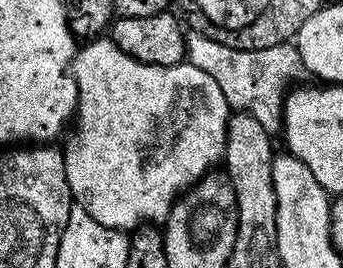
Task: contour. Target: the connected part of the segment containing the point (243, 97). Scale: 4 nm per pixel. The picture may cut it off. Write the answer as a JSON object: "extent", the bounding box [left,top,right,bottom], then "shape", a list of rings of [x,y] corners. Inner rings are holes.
{"extent":[186,34,304,134],"shape":[[[190,34],[186,38],[186,60],[192,66],[204,70],[204,74],[216,78],[231,109],[251,112],[256,122],[260,122],[260,126],[264,126],[271,134],[279,131],[280,109],[291,87],[290,80],[304,72],[301,56],[290,42],[280,46],[268,46],[268,50],[249,52],[220,46],[220,42],[212,42],[212,38]]]}

